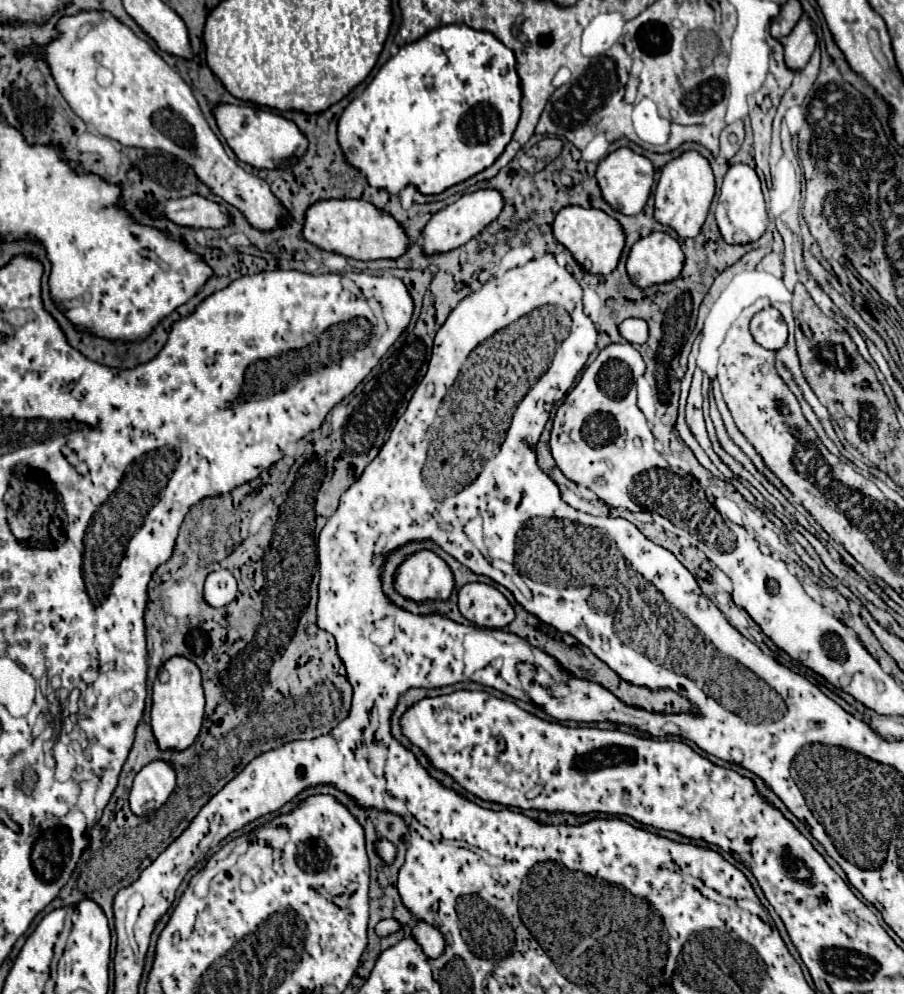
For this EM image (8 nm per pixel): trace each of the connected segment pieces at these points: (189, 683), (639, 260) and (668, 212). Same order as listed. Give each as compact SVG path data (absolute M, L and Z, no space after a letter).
M180 657L168 659L154 681L152 695L152 733L156 737L158 747L162 751L188 749L200 733L202 719L204 719L204 691L200 681L200 669L188 659Z
M654 231L634 243L628 255L626 271L638 287L650 287L676 279L682 263L684 253L678 241L664 231Z
M696 149L684 151L680 157L666 163L666 167L660 173L658 185L656 185L656 213L654 217L670 225L680 237L696 237L700 233L702 223L706 221L706 215L710 211L712 199L714 199L714 173L704 155L700 155Z

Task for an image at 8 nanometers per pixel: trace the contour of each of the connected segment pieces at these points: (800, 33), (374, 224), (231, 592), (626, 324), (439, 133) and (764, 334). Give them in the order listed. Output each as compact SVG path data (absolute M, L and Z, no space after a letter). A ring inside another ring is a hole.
M804 13L800 17L800 21L796 23L796 27L792 29L792 33L782 39L782 45L784 45L786 65L794 71L800 71L808 63L808 59L816 47L816 25L814 25L814 21ZM786 41L788 41L788 53L786 53Z
M336 199L318 201L306 213L304 237L324 251L342 253L362 261L398 259L408 251L408 235L402 223L364 199L346 199L340 207Z
M228 569L212 571L204 583L204 601L212 607L224 607L236 597L236 579Z
M630 317L630 319L624 319L620 323L620 335L630 341L630 343L646 343L648 341L648 321L644 319L636 319L636 317Z
M452 23L452 25L442 25L436 27L432 31L428 31L424 37L420 37L418 41L412 41L408 45L402 45L400 51L388 59L380 71L376 73L376 77L372 79L372 83L364 89L364 93L360 97L356 97L342 113L340 123L338 123L338 141L340 147L348 159L348 163L352 163L362 175L366 175L368 183L372 187L378 189L386 189L388 193L398 193L402 191L406 185L416 185L420 193L424 195L432 195L432 193L442 193L444 189L466 181L468 177L480 173L482 169L490 167L506 149L506 145L512 139L512 133L520 121L520 113L522 113L522 85L520 85L520 75L516 71L516 55L512 49L508 49L498 37L494 37L490 31L478 31L472 29L464 23Z
M766 307L758 311L750 321L750 333L756 343L760 343L766 349L778 351L784 347L788 339L788 325L782 319L780 311L774 307Z

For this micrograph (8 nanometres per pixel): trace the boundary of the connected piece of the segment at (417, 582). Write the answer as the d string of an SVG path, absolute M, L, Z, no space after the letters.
M420 549L408 555L394 573L396 593L414 603L448 601L454 587L452 569L430 549Z

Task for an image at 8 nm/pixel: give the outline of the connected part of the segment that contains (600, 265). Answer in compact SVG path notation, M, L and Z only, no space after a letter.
M568 205L558 211L552 229L554 229L554 237L572 251L574 259L586 271L598 273L598 275L608 275L616 269L620 253L624 249L626 235L624 235L622 225L614 217L604 213L602 209L584 209L580 205Z

